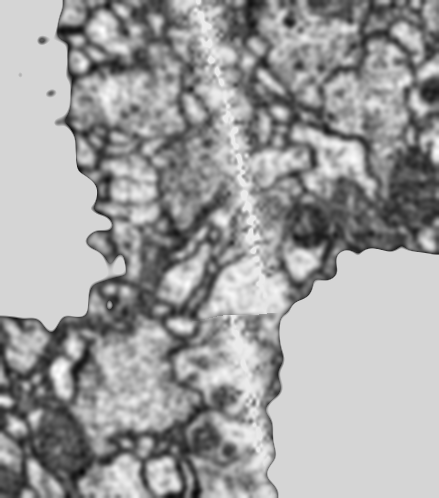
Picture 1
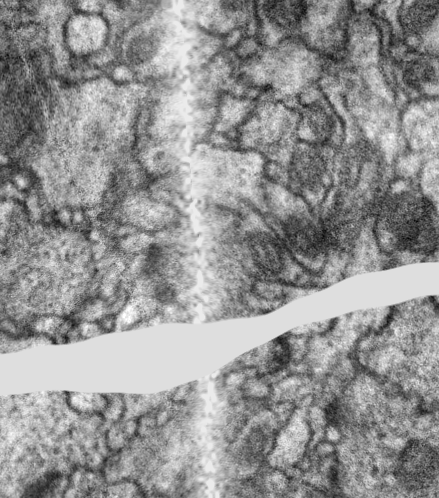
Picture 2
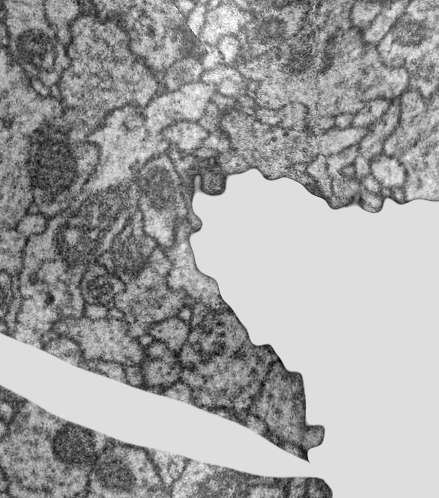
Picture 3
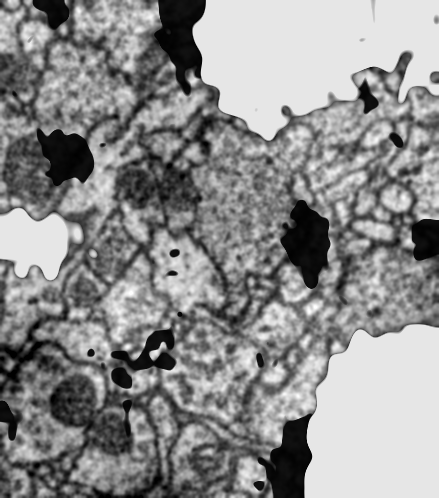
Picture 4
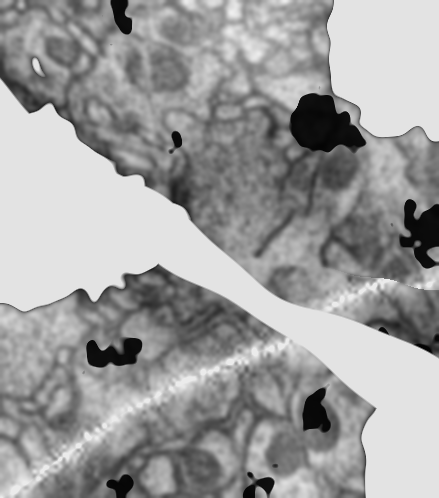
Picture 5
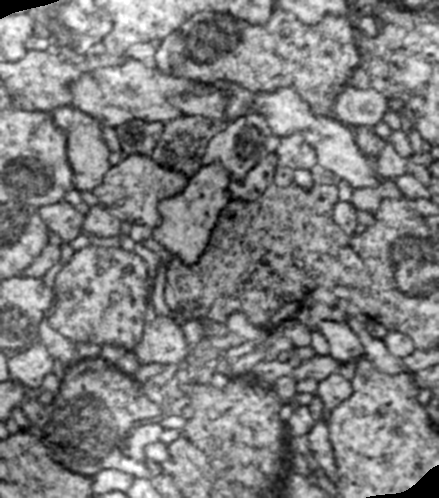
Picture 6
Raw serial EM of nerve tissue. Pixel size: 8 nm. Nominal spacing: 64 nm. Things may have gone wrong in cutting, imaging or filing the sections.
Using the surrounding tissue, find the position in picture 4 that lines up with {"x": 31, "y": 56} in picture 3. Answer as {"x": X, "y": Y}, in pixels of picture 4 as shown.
{"x": 9, "y": 80}

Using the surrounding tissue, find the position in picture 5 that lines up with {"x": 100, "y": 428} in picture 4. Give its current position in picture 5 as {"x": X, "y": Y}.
{"x": 294, "y": 449}

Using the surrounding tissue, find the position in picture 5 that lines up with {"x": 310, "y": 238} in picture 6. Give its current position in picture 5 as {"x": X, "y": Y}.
{"x": 230, "y": 148}

